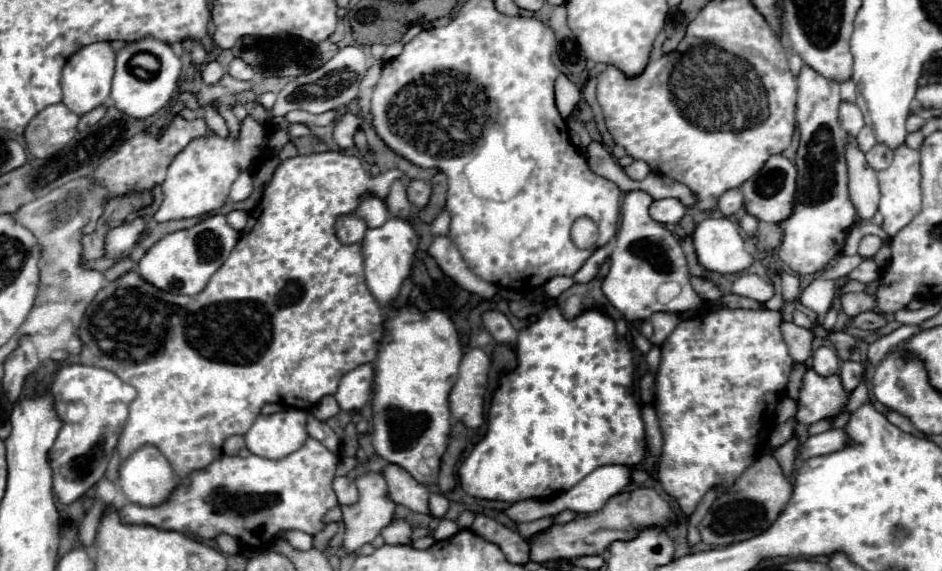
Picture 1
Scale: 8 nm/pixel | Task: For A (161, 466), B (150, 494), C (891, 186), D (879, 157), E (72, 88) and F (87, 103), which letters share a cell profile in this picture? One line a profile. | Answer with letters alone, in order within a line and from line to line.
A B
C
D
E F

